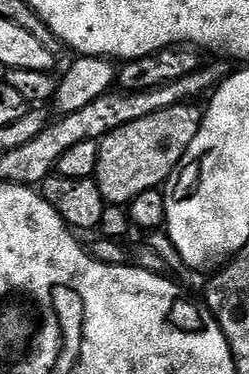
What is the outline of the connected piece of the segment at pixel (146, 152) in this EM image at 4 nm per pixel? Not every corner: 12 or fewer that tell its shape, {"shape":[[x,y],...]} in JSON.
{"shape":[[184,102],[99,141],[93,179],[127,206],[166,185],[204,109]]}

